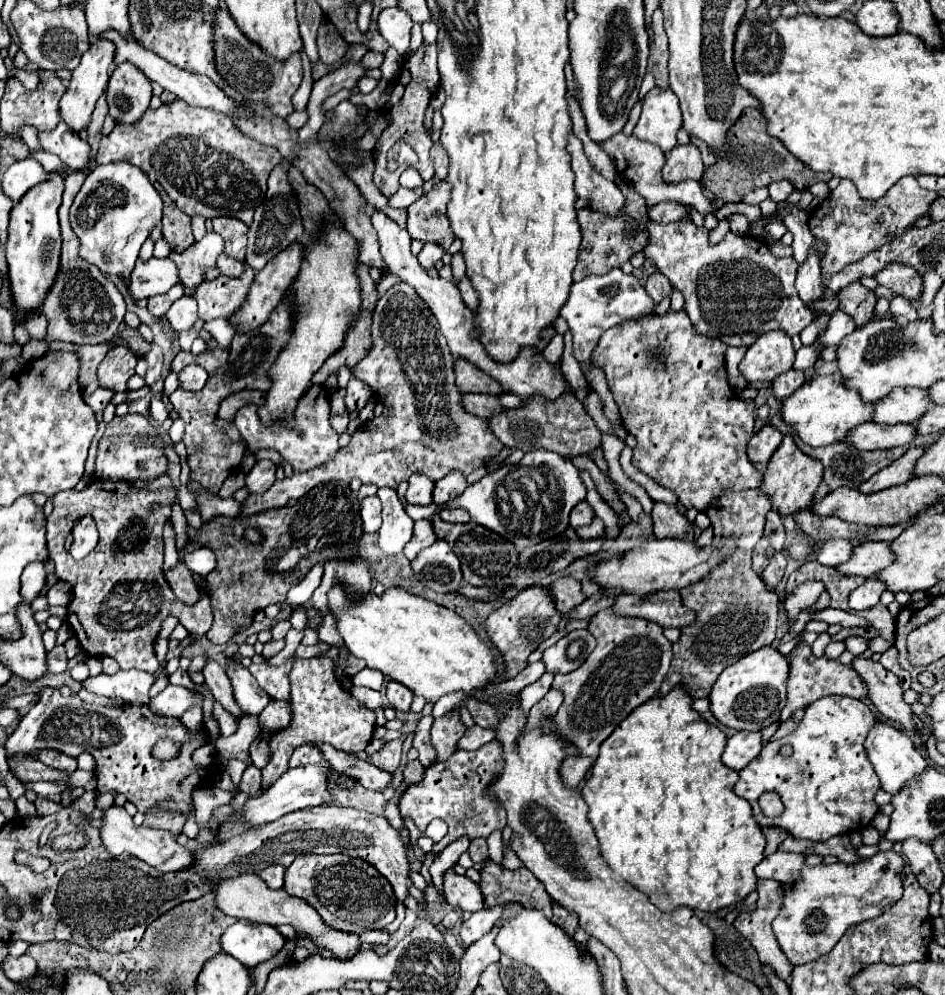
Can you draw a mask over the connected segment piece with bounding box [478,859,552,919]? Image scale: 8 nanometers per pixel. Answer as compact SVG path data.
M486 859L482 865L484 867L480 869L478 887L488 905L504 905L508 901L518 901L528 909L542 911L548 919L552 917L550 895L526 867L510 871L502 865L496 865L492 859Z

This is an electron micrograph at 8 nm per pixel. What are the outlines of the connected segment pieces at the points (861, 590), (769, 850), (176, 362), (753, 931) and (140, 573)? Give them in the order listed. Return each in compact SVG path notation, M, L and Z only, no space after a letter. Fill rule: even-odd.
M870 577L866 579L864 585L860 585L856 591L852 591L850 595L850 607L856 609L856 611L862 611L862 609L870 609L874 605L880 603L880 595L886 591L886 585L876 579L876 577Z
M770 827L770 829L762 829L764 837L766 837L766 847L764 847L764 857L772 855L776 849L778 849L778 843L784 841L784 837L788 837L786 831L782 829L776 829L776 827Z
M180 351L172 362L172 371L179 373L184 367L192 363L200 364L202 356L194 356L191 352Z
M758 879L756 891L758 891L756 909L750 913L742 911L736 917L734 927L752 943L762 963L772 965L774 971L782 975L782 979L788 979L794 965L788 963L788 959L784 959L784 953L780 951L772 931L772 921L776 919L782 907L782 885L778 881Z
M92 481L84 491L60 491L54 497L54 511L48 517L48 553L56 563L56 577L72 585L74 599L68 605L68 623L78 637L82 649L94 657L112 657L120 669L138 669L156 673L160 663L154 653L154 641L168 615L176 615L186 625L190 635L202 637L212 625L212 607L206 593L200 601L186 605L176 599L172 587L164 579L164 543L162 527L170 519L170 505L174 501L174 489L162 489L156 493L140 491L124 481ZM160 503L162 509L152 513L150 505ZM90 515L94 517L100 541L92 553L74 561L66 549L66 541L74 523Z

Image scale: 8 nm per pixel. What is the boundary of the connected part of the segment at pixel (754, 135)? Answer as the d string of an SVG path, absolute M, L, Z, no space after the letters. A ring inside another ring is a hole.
M746 109L746 113L742 113L740 123L732 129L730 139L732 143L728 145L728 159L716 159L716 165L708 169L702 177L706 187L726 203L740 203L746 193L758 187L768 187L770 183L780 179L792 181L794 187L800 191L806 191L816 181L832 179L830 173L816 173L806 167L784 147L784 143L780 143L780 139L768 135L766 119L758 109Z

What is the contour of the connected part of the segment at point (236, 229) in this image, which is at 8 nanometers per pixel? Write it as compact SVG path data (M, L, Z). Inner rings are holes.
M216 217L216 219L212 219L212 223L214 223L214 231L218 235L222 235L224 241L226 241L224 253L228 257L244 261L244 257L246 257L248 225L240 223L238 219L232 219L232 217Z

